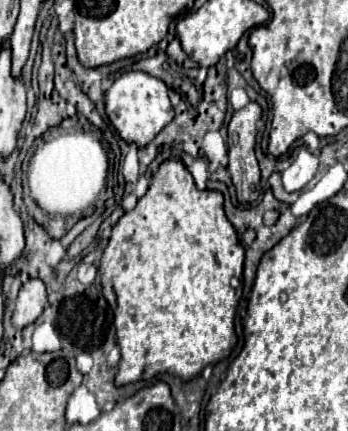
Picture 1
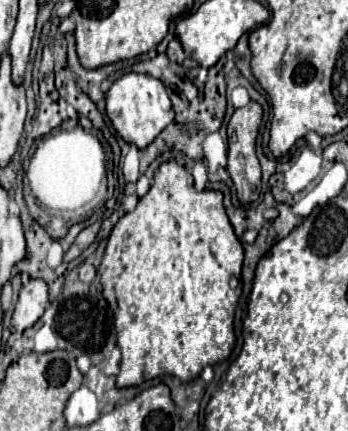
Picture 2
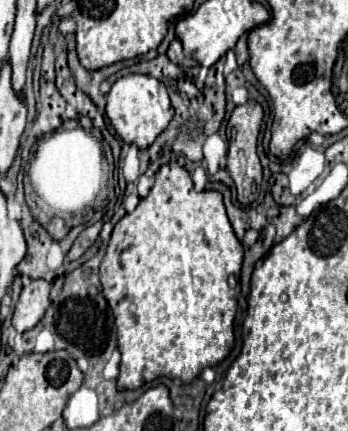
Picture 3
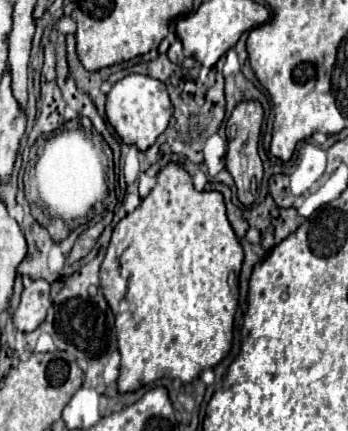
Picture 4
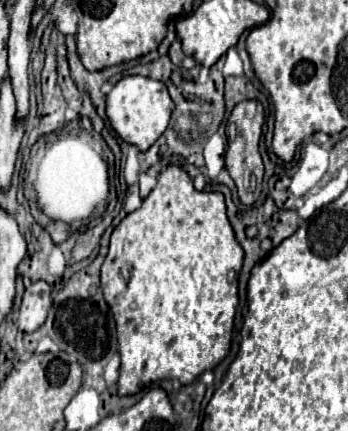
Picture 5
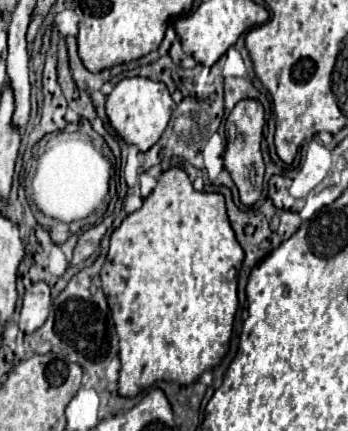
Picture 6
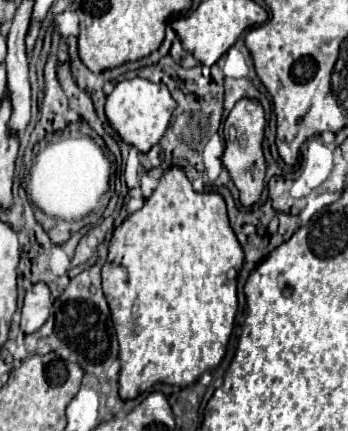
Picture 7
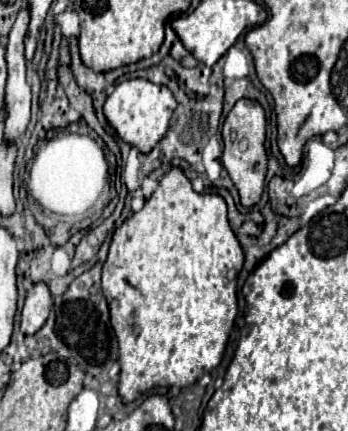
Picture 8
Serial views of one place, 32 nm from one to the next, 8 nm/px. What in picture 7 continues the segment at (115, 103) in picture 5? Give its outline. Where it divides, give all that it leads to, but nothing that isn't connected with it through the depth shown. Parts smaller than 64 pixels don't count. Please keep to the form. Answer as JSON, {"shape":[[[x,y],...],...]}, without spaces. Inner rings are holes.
{"shape":[[[132,78],[122,80],[116,84],[114,92],[106,100],[106,116],[110,126],[118,132],[118,136],[126,142],[136,146],[140,152],[148,152],[166,132],[172,112],[176,108],[174,98],[170,96],[164,84],[154,84],[146,78]]]}

